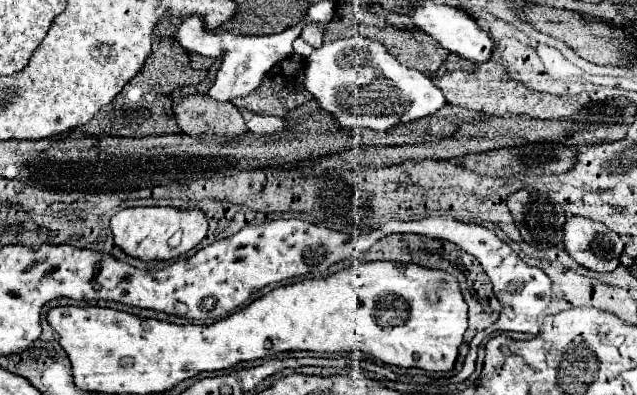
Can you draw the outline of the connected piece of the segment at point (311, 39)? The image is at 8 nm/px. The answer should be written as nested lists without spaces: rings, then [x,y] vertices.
[[[310,22],[302,29],[300,37],[305,39],[309,45],[313,45],[313,47],[321,47],[323,45],[323,37],[325,37],[326,25],[327,23]]]

